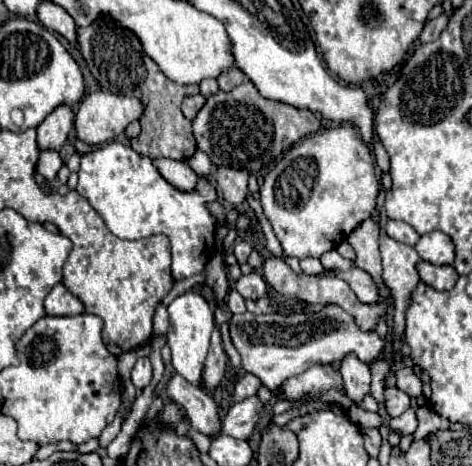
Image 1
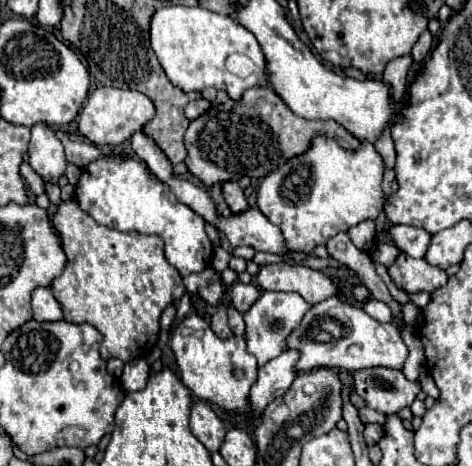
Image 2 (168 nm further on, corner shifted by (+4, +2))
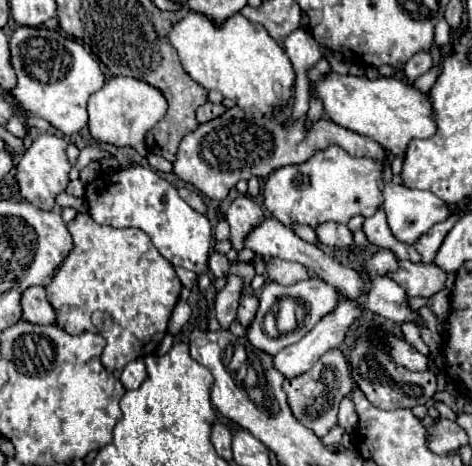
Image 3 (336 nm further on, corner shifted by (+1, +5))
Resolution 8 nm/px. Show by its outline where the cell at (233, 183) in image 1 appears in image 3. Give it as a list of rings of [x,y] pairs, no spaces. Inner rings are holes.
[[[238,196],[230,204],[230,208],[226,212],[226,220],[230,224],[232,248],[240,252],[244,248],[244,240],[246,240],[248,232],[252,232],[264,220],[264,212],[250,198]]]

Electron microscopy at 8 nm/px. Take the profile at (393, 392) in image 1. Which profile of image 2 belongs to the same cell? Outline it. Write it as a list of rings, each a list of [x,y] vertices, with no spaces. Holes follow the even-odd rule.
[[[387,367],[355,371],[353,389],[367,401],[367,407],[385,415],[393,415],[399,409],[409,407],[421,391],[417,381],[411,383],[401,371]]]

